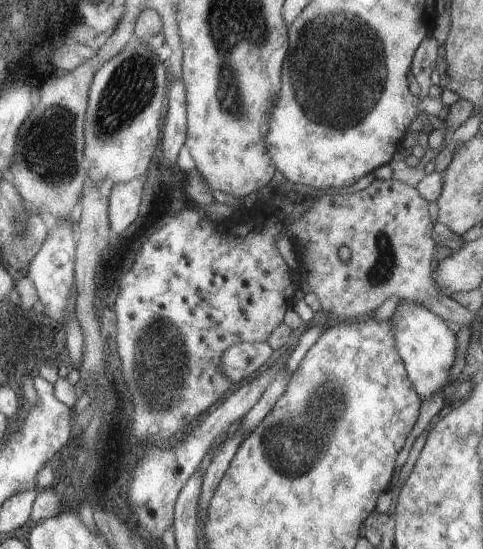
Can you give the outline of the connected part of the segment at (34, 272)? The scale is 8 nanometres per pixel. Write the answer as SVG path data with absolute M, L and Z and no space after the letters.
M62 220L51 231L48 231L48 241L36 253L28 267L28 279L33 281L39 301L43 305L43 313L64 325L67 319L69 304L74 303L73 285L75 285L74 263L76 260L77 226L71 220Z

